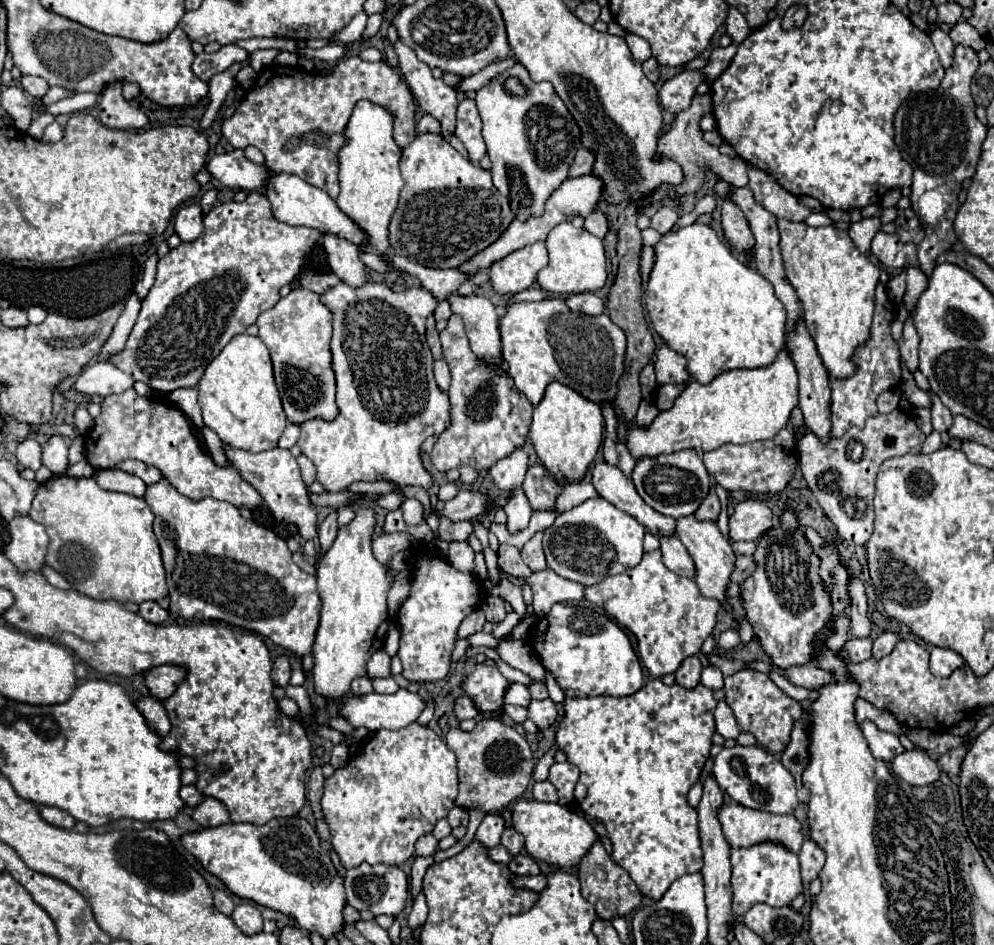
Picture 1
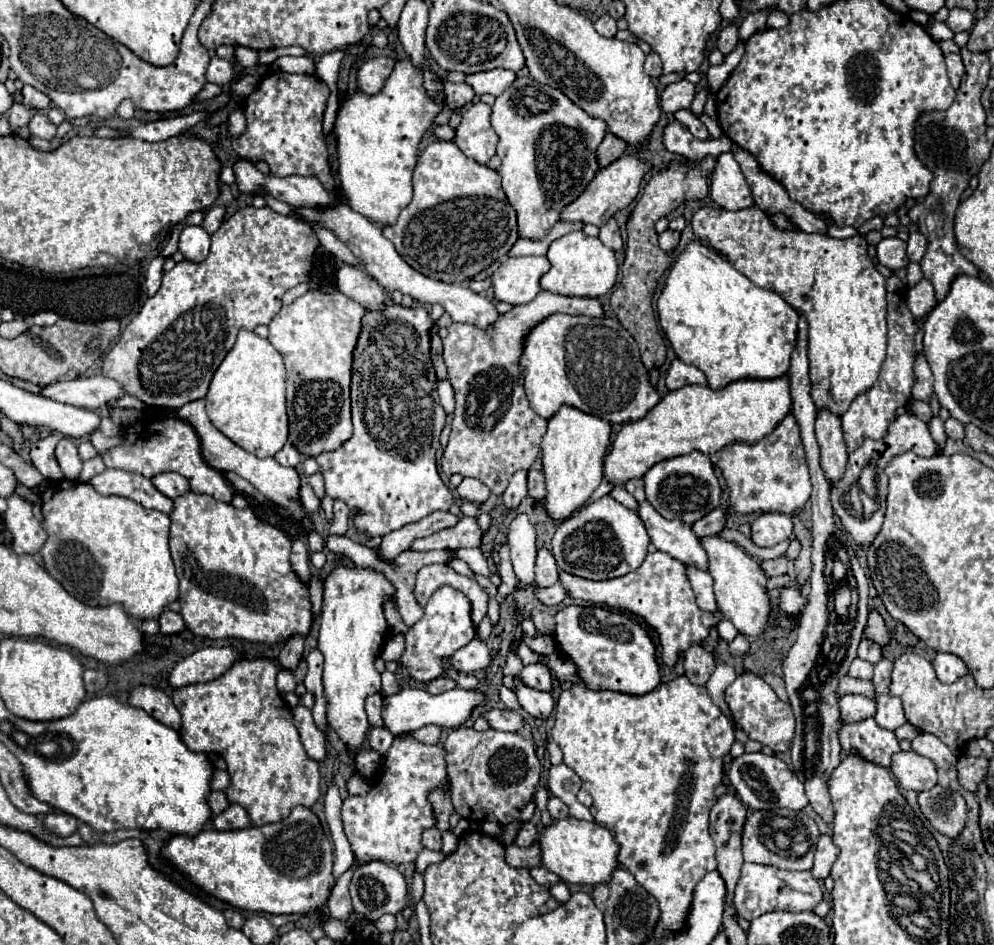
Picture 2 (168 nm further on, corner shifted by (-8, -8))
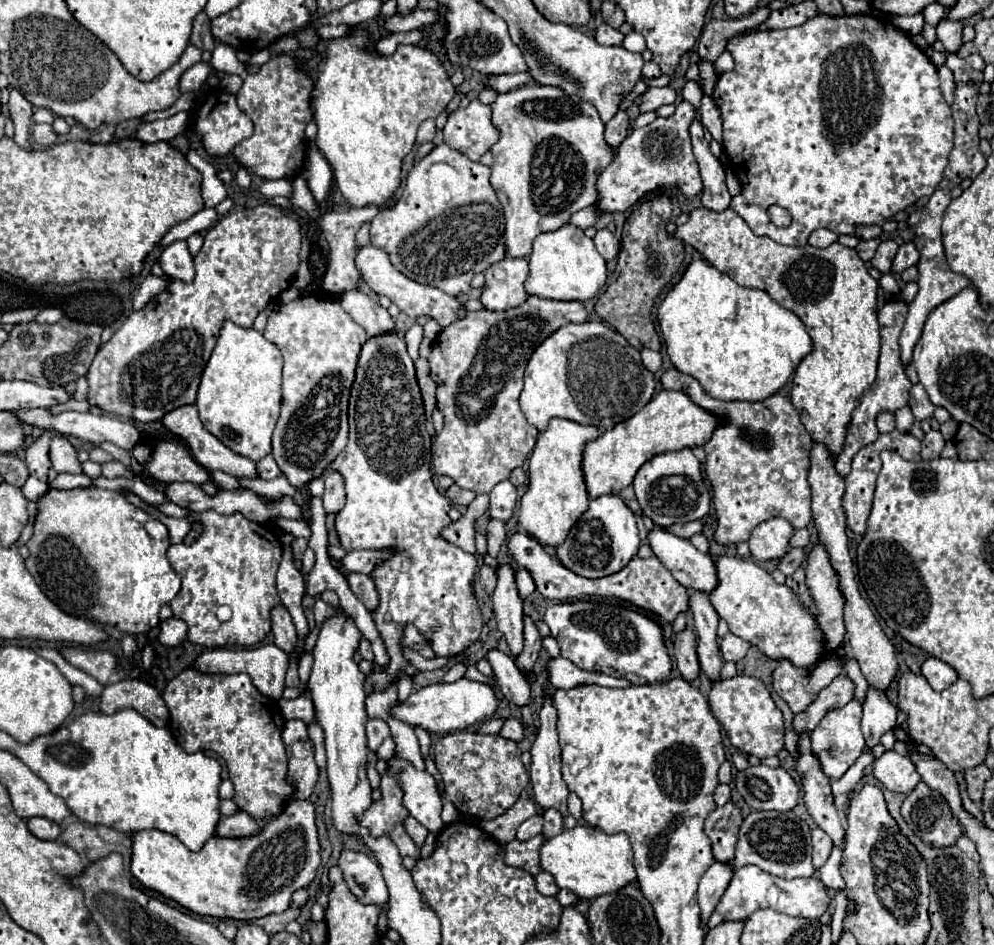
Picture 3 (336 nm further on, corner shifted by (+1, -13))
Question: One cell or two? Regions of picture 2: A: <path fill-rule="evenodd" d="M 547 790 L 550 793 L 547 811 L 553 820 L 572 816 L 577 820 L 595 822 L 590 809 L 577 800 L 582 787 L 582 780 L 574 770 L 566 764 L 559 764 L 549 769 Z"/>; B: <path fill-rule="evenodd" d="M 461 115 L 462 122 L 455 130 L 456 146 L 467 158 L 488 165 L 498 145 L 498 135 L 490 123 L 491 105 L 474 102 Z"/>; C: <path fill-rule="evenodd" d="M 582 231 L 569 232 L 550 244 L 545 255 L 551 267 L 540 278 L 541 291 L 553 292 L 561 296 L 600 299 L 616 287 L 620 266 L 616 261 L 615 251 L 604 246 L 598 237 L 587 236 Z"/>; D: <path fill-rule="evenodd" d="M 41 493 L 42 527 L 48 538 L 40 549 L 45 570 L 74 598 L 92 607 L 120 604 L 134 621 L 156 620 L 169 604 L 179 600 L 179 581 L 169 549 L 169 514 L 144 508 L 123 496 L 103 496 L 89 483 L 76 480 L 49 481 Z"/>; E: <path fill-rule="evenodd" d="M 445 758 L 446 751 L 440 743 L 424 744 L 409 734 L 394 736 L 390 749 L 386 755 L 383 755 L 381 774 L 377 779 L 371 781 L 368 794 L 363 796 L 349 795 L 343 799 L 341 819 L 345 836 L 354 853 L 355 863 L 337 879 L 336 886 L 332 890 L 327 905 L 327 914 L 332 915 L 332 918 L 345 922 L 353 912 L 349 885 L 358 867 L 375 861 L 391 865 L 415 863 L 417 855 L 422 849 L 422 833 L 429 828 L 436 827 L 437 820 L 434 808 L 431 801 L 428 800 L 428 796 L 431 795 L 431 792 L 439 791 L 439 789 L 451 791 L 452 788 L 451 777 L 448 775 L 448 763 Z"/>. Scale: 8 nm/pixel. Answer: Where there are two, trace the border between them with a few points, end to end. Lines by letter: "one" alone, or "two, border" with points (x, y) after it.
A: two, border (550, 796), (557, 796), (568, 808), (569, 815)
B: one
C: one
D: one
E: one

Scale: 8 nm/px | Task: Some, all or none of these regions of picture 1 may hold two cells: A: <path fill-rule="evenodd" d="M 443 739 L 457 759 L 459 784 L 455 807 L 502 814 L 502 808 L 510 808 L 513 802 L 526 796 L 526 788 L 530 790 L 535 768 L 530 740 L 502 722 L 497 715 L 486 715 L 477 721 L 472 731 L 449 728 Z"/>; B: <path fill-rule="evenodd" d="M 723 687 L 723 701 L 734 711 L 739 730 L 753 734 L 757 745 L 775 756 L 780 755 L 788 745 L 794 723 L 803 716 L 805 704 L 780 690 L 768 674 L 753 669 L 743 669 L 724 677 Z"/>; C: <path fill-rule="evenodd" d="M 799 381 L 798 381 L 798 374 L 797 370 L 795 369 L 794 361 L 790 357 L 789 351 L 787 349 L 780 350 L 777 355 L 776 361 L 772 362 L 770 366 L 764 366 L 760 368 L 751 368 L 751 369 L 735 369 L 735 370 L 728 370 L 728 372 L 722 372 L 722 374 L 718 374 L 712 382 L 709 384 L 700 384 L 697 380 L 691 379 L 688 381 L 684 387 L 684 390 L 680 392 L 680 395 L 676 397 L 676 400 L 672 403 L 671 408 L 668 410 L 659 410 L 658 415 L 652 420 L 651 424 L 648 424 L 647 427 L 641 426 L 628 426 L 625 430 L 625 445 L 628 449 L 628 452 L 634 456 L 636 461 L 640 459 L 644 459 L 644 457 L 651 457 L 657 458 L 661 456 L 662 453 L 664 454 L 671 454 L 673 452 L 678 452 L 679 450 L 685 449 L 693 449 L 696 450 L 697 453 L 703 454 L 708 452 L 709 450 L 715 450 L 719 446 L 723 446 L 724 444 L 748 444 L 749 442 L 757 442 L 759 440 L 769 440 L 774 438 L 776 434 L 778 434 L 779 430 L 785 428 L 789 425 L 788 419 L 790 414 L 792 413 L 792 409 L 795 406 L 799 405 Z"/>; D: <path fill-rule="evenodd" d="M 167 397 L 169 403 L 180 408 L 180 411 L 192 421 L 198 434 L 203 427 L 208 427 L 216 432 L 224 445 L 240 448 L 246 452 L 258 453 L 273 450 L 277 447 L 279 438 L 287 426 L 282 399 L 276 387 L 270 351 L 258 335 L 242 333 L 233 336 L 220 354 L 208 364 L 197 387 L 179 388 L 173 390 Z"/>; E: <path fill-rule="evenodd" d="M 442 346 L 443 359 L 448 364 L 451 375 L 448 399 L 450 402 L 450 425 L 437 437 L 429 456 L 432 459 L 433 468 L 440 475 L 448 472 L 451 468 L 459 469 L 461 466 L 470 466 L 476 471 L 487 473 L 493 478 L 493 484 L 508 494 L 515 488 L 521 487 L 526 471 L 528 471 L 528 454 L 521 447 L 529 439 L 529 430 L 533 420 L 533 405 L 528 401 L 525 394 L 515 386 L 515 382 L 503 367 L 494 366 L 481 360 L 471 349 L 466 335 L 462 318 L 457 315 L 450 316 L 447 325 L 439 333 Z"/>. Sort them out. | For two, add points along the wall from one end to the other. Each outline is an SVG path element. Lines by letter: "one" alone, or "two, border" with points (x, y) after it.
A: one
B: one
C: one
D: two, border (197, 387), (196, 399), (205, 426)
E: two, border (520, 449), (517, 448), (507, 456), (502, 457), (487, 472)

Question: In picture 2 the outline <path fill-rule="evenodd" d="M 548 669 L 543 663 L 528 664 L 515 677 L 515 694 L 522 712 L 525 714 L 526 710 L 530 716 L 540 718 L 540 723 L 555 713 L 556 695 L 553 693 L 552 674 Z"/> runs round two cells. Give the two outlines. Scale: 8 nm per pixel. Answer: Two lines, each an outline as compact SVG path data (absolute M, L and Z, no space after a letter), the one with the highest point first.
M543 663L528 664L518 674L518 678L524 687L533 688L539 692L553 693L554 683L548 669L548 667L543 666Z
M515 677L516 696L520 703L521 710L528 712L534 718L540 718L540 723L548 720L553 712L555 713L556 695L549 692L539 692L533 688L524 687L518 677Z

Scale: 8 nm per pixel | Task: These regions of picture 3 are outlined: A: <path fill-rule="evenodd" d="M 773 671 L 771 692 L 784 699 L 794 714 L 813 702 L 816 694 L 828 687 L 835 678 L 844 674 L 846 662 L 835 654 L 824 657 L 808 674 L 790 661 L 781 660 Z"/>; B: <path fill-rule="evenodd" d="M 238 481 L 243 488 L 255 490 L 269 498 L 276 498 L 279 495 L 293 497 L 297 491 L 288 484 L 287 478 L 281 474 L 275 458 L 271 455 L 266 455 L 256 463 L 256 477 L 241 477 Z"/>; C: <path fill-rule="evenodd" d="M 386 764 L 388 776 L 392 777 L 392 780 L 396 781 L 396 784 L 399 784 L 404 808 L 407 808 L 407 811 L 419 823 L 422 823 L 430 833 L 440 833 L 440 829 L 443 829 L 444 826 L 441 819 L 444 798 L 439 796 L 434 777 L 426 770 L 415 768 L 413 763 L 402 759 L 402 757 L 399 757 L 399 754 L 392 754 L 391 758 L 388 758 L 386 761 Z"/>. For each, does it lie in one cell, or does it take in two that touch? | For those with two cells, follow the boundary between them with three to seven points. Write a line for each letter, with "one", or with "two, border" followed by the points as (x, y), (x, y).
A: one
B: two, border (281, 475), (270, 479), (256, 476)
C: one

